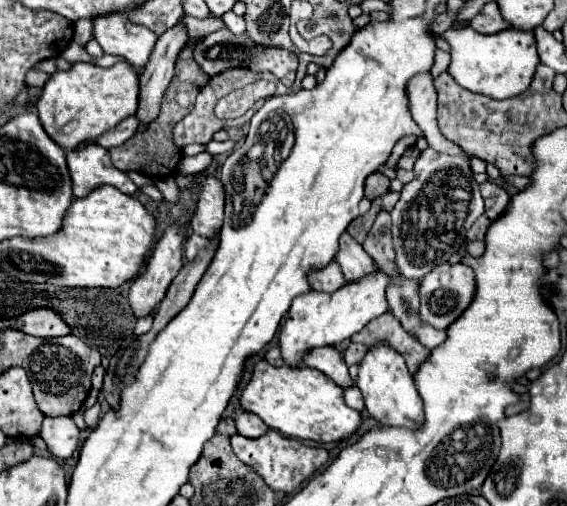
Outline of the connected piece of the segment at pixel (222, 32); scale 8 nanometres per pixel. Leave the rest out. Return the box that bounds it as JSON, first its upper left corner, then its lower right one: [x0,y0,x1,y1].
[194,27,298,87]

